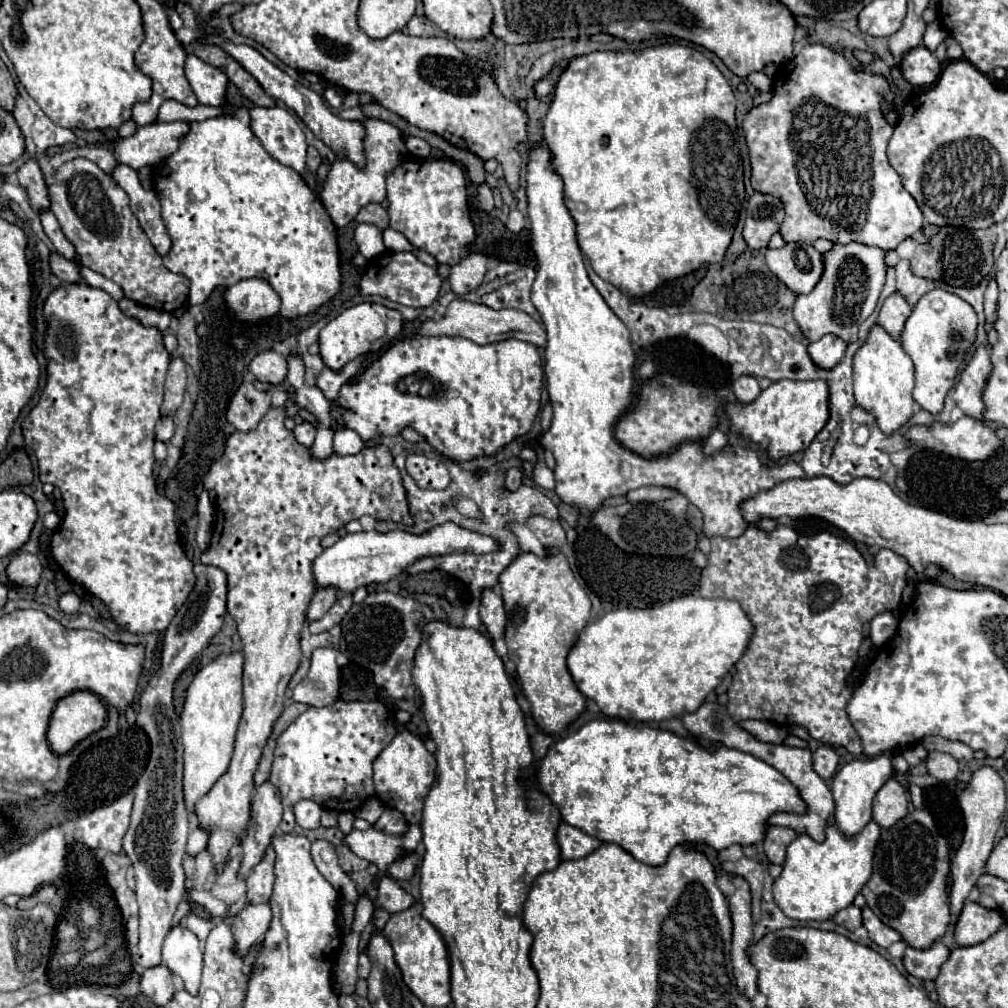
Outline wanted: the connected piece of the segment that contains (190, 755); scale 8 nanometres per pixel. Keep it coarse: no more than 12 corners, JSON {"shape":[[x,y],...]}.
{"shape":[[242,652],[190,682],[180,714],[184,802],[230,766],[242,710]]}

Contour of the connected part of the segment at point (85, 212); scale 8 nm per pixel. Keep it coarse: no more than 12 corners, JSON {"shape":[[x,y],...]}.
{"shape":[[86,158],[56,170],[50,210],[80,266],[174,312],[162,264],[128,194]]}

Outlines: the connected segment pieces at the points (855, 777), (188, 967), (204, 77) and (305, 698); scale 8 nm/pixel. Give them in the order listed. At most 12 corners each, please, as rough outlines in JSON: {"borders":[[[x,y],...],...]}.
{"borders":[[[886,754],[856,758],[832,780],[834,822],[846,836],[872,820],[890,776]],[[186,926],[168,932],[162,962],[198,992],[202,950]],[[198,56],[186,60],[186,78],[200,104],[220,106],[228,76]],[[316,648],[292,700],[328,706],[338,698],[338,650]]]}

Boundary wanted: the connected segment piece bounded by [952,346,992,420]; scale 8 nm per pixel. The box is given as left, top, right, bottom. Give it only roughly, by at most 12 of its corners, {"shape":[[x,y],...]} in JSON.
{"shape":[[978,346],[954,386],[954,402],[982,420],[982,388],[992,372]]}

